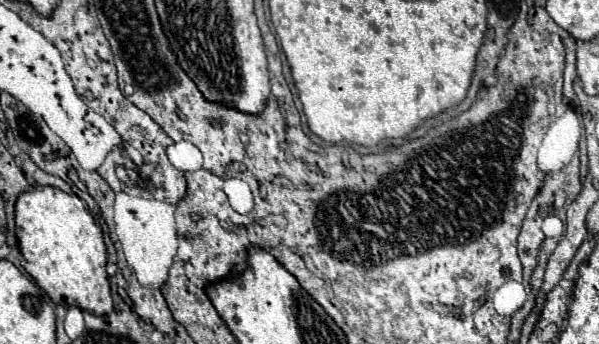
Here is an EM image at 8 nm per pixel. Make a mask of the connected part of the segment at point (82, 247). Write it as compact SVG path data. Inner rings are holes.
M32 187L30 191L20 193L16 199L16 237L22 253L20 265L54 303L64 307L80 307L82 311L86 309L94 315L108 315L114 311L106 273L106 245L102 241L102 229L96 225L86 201L56 187Z

